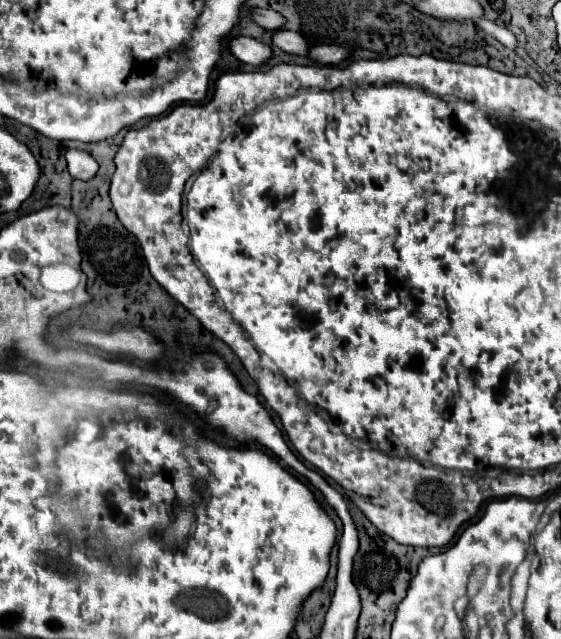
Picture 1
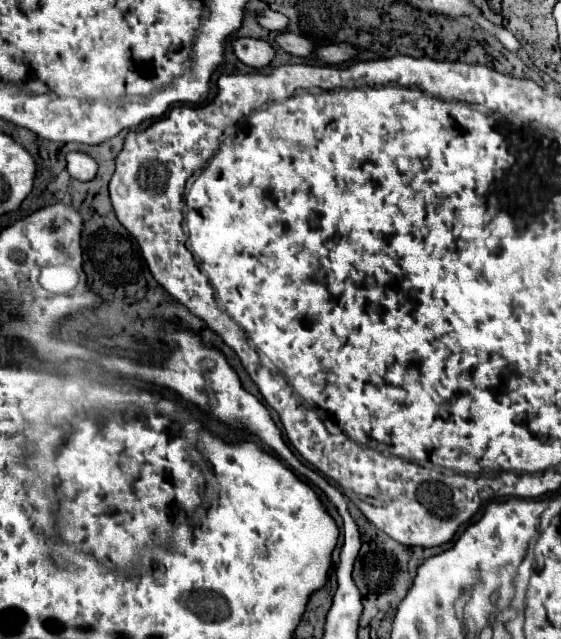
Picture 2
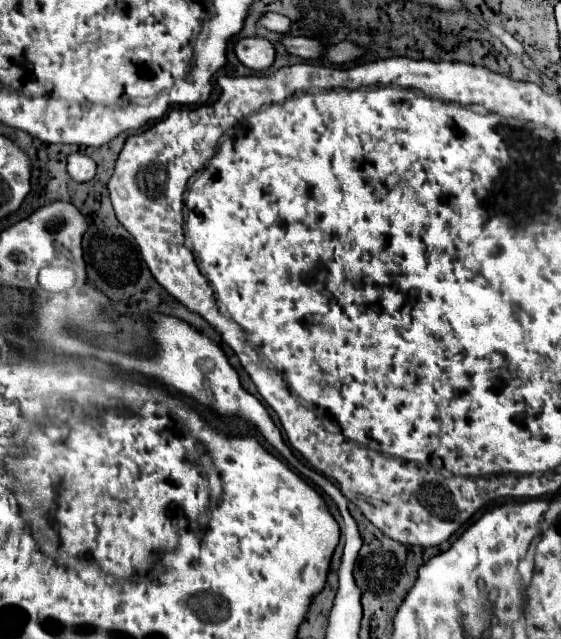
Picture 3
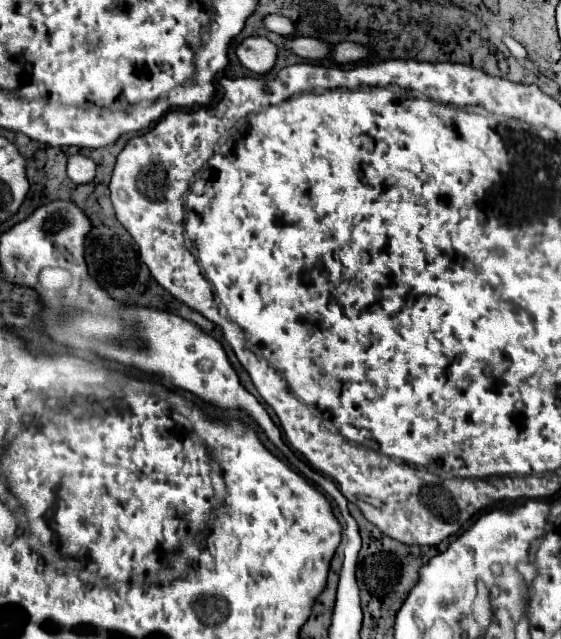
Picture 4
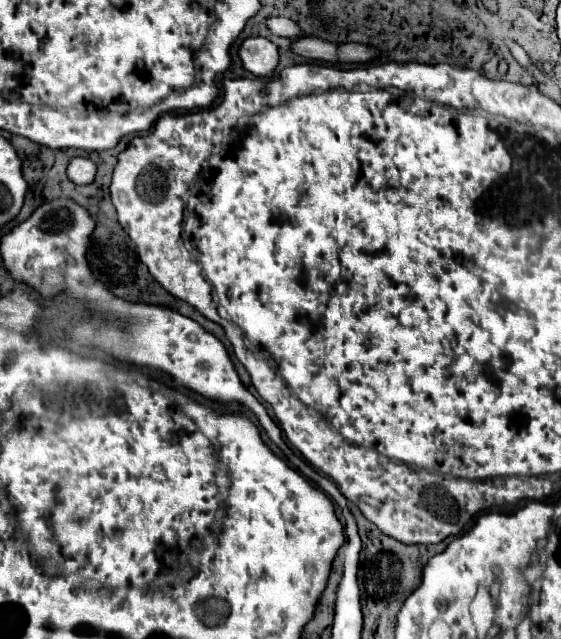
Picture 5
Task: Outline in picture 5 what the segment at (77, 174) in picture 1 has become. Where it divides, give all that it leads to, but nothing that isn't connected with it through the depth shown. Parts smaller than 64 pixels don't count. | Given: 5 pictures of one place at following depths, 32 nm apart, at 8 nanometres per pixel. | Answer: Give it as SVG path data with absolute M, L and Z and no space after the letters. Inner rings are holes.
M76 156L76 158L70 160L70 164L68 164L68 178L74 184L92 184L94 176L96 176L96 164L90 158Z

